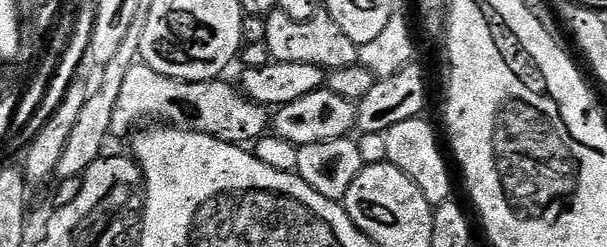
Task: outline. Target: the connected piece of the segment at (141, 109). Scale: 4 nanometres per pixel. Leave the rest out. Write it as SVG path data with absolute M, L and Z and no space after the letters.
M143 62L133 63L127 70L114 114L111 115L110 133L114 137L128 137L134 129L146 123L145 116L150 116L153 119L150 121L180 128L183 132L207 134L228 144L252 145L270 131L270 109L255 103L236 83L228 84L227 81L218 78L207 82L187 82L179 78L167 78L167 74L159 74L159 70L151 70L151 66Z

